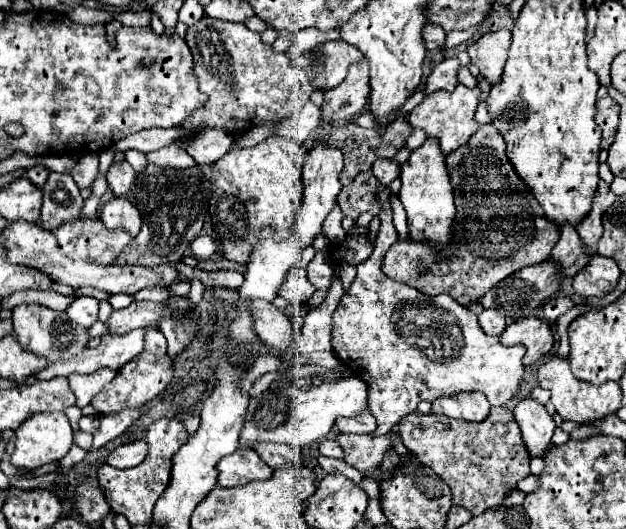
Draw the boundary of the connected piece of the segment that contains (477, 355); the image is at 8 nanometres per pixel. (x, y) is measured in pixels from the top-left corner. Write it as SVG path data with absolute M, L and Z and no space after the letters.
M383 186L379 192L379 198L383 198L383 204L387 206L387 214L381 218L381 228L375 240L373 254L357 264L357 276L351 282L347 294L339 302L337 310L333 312L333 330L331 330L331 344L335 350L335 356L339 358L341 366L347 368L351 374L363 378L369 386L369 410L377 420L377 428L371 432L371 436L385 436L391 432L393 426L401 422L403 416L415 412L417 404L421 400L433 402L439 396L449 396L457 392L469 392L477 390L487 396L491 406L503 406L517 390L521 376L523 376L523 364L521 358L525 354L523 346L503 346L497 336L487 336L477 316L457 304L451 296L439 294L439 296L427 296L419 294L419 290L395 282L387 278L381 272L381 260L387 252L387 246L391 246L397 240L397 230L391 220L391 206L389 206L389 186Z

